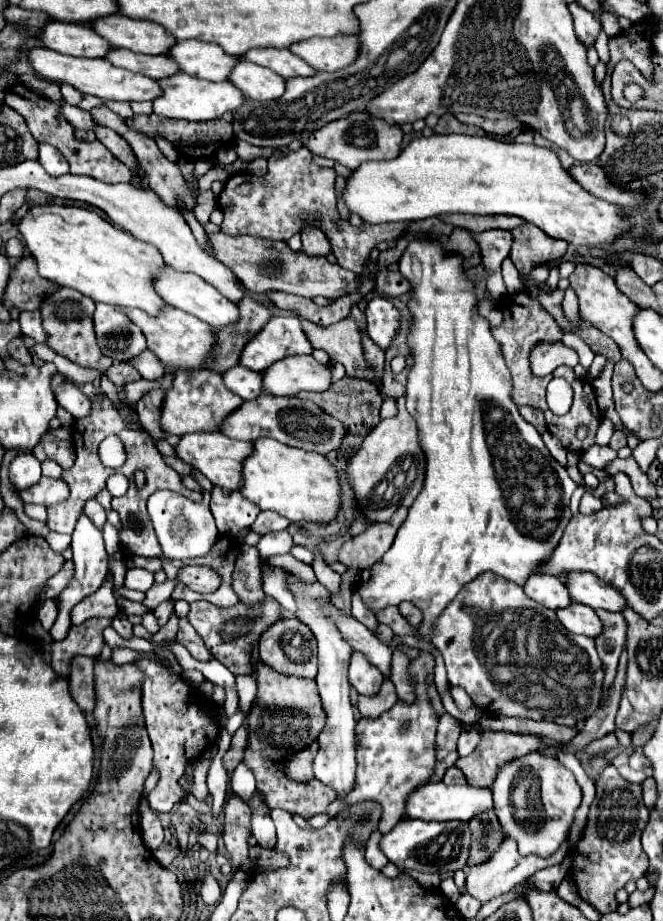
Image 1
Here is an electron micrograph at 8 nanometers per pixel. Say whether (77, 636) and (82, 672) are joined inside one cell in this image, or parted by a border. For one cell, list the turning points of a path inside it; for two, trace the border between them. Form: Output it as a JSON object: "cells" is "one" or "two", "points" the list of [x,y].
{"cells":"two","points":[[68,679],[68,677],[70,676],[70,669],[72,668],[72,661],[74,661],[76,657],[86,656],[89,658],[96,659]]}

